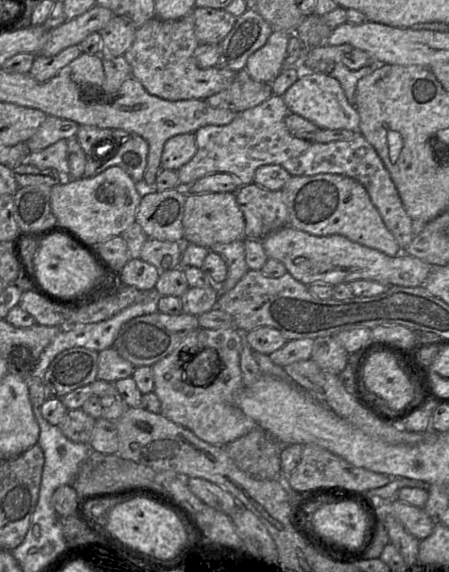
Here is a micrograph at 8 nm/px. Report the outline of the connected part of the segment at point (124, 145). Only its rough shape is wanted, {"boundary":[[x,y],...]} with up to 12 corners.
{"boundary":[[112,129],[111,150],[97,146],[86,157],[84,177],[122,168],[141,187],[148,143],[137,134]]}

